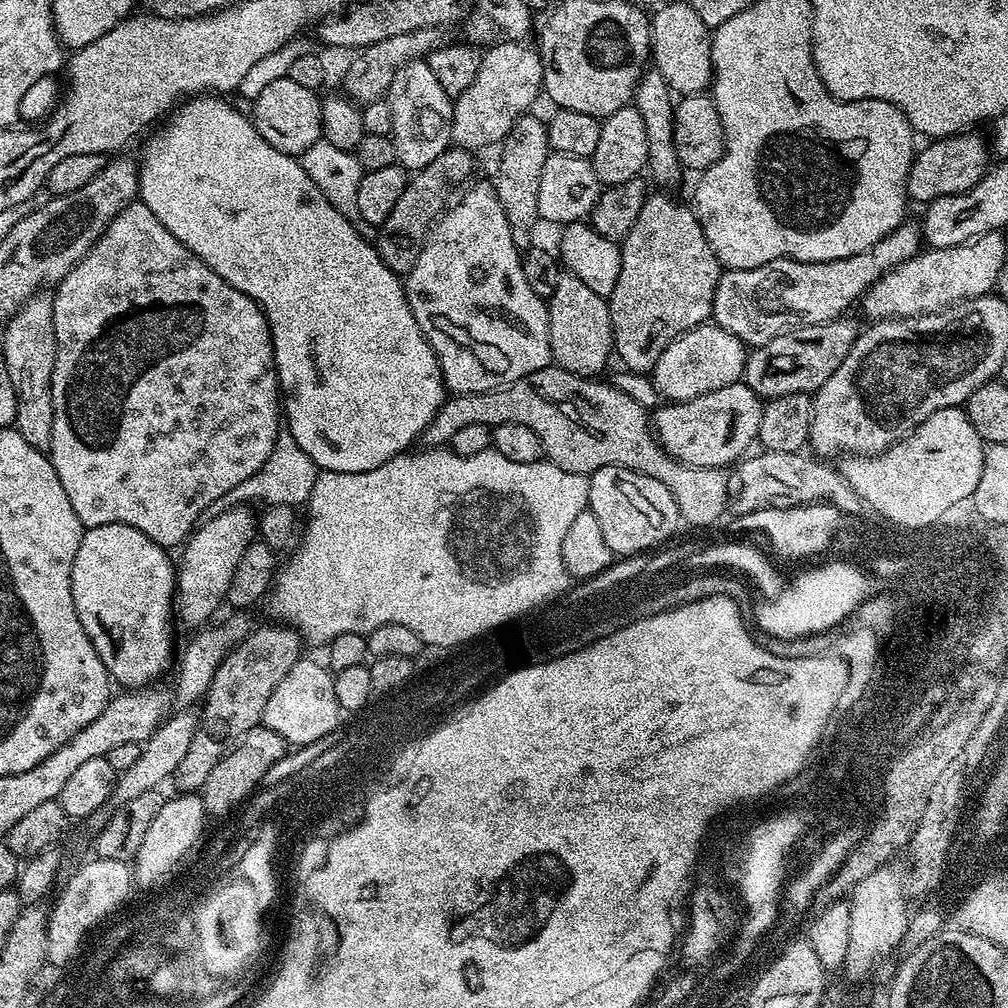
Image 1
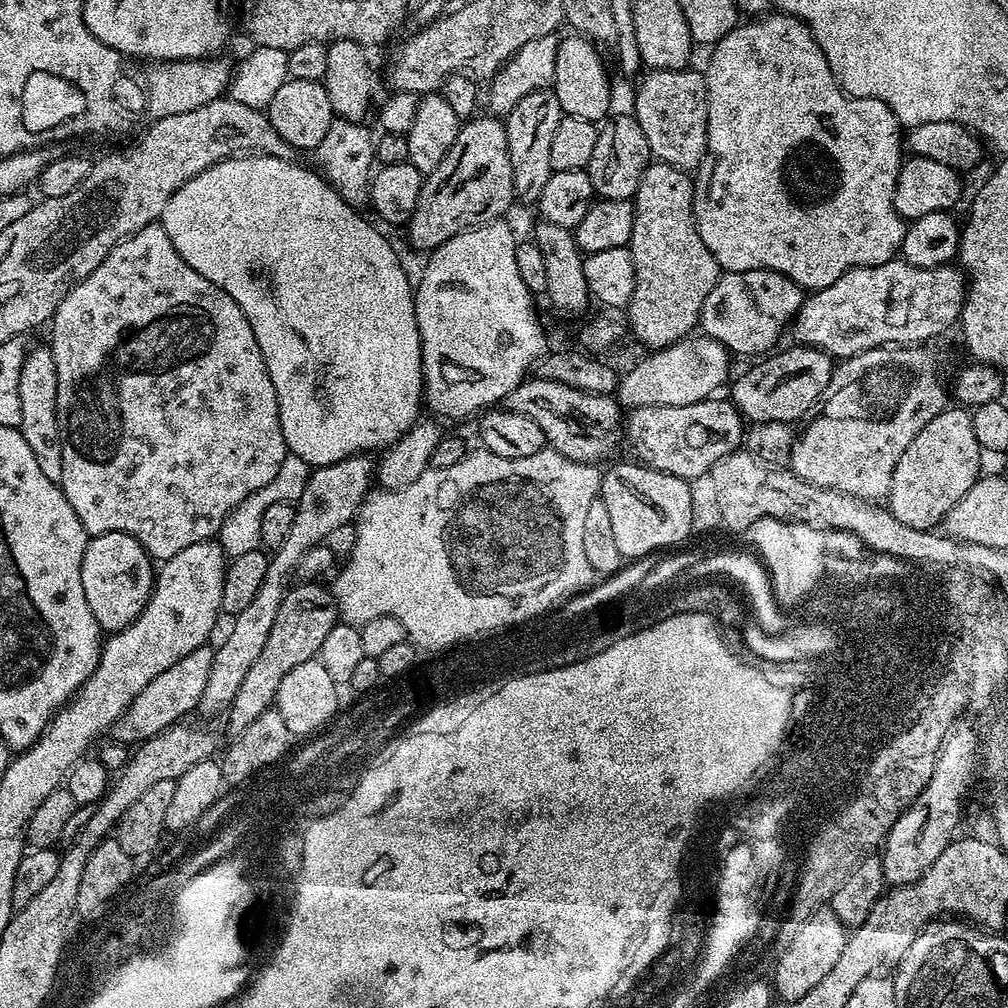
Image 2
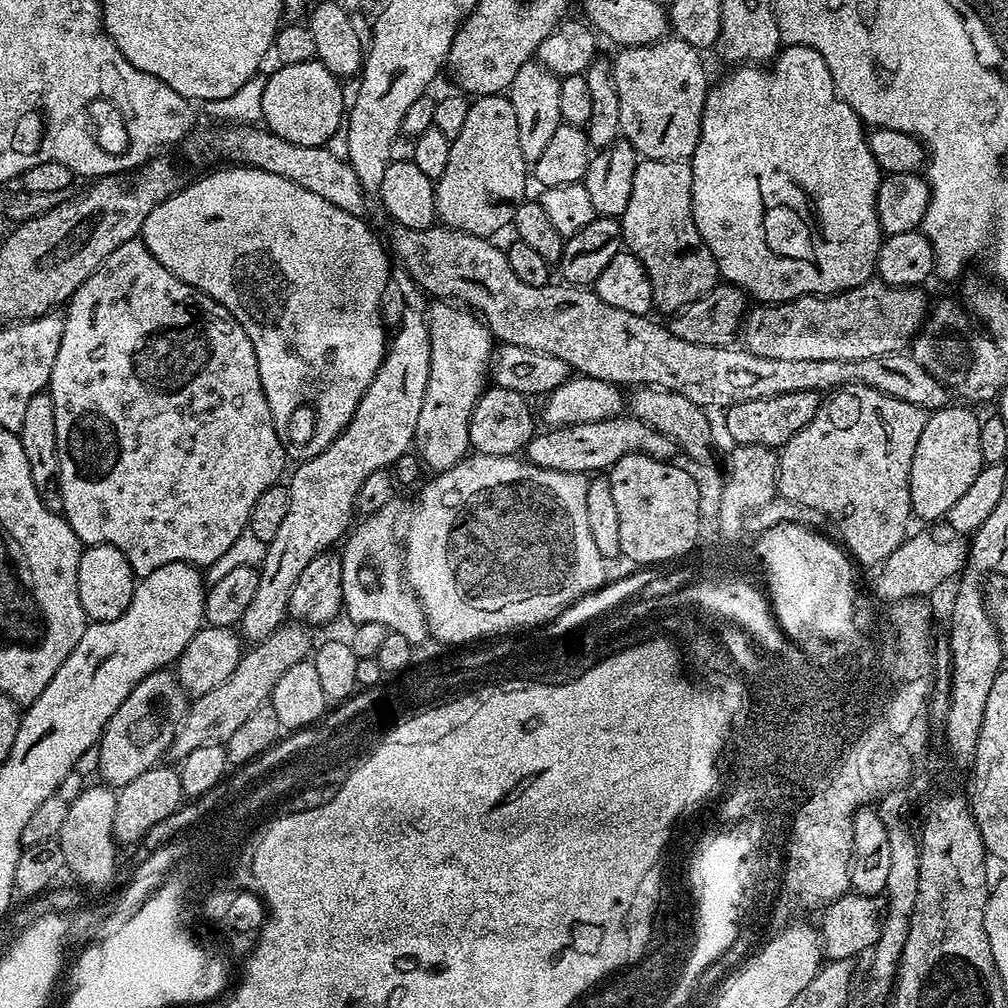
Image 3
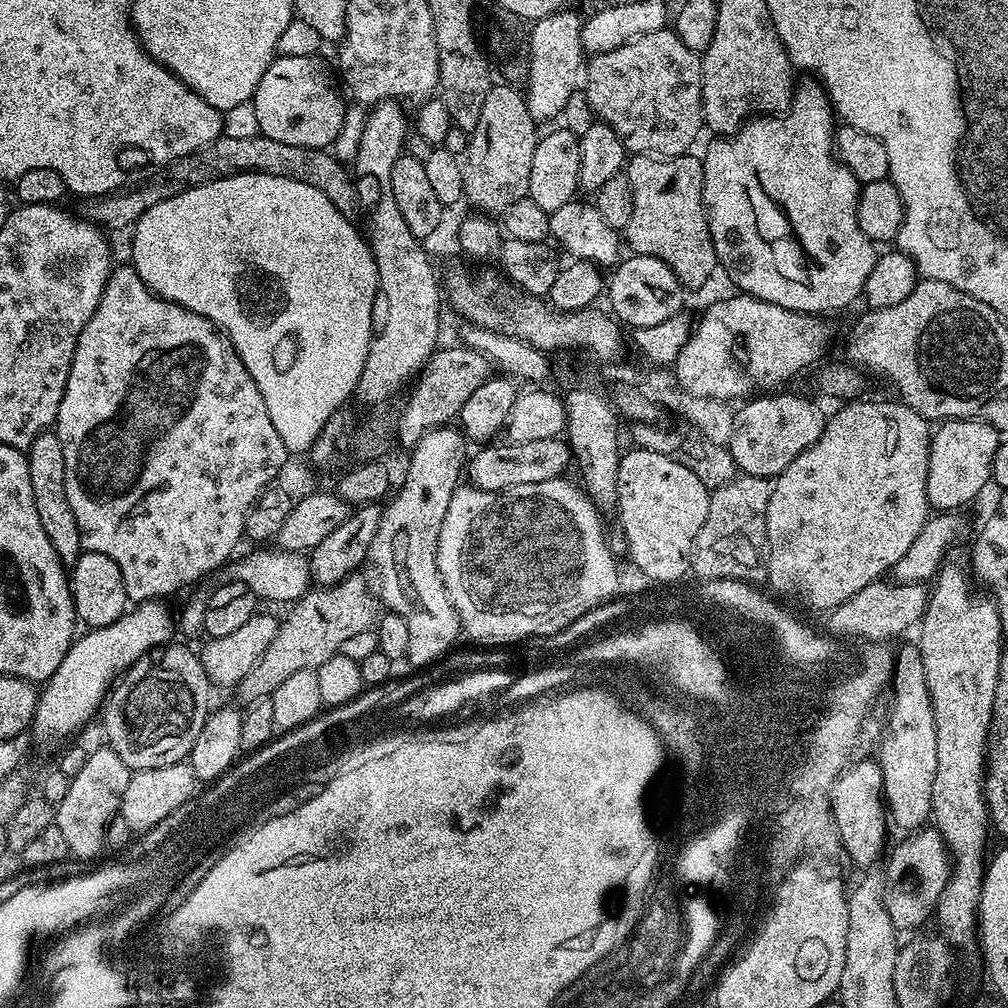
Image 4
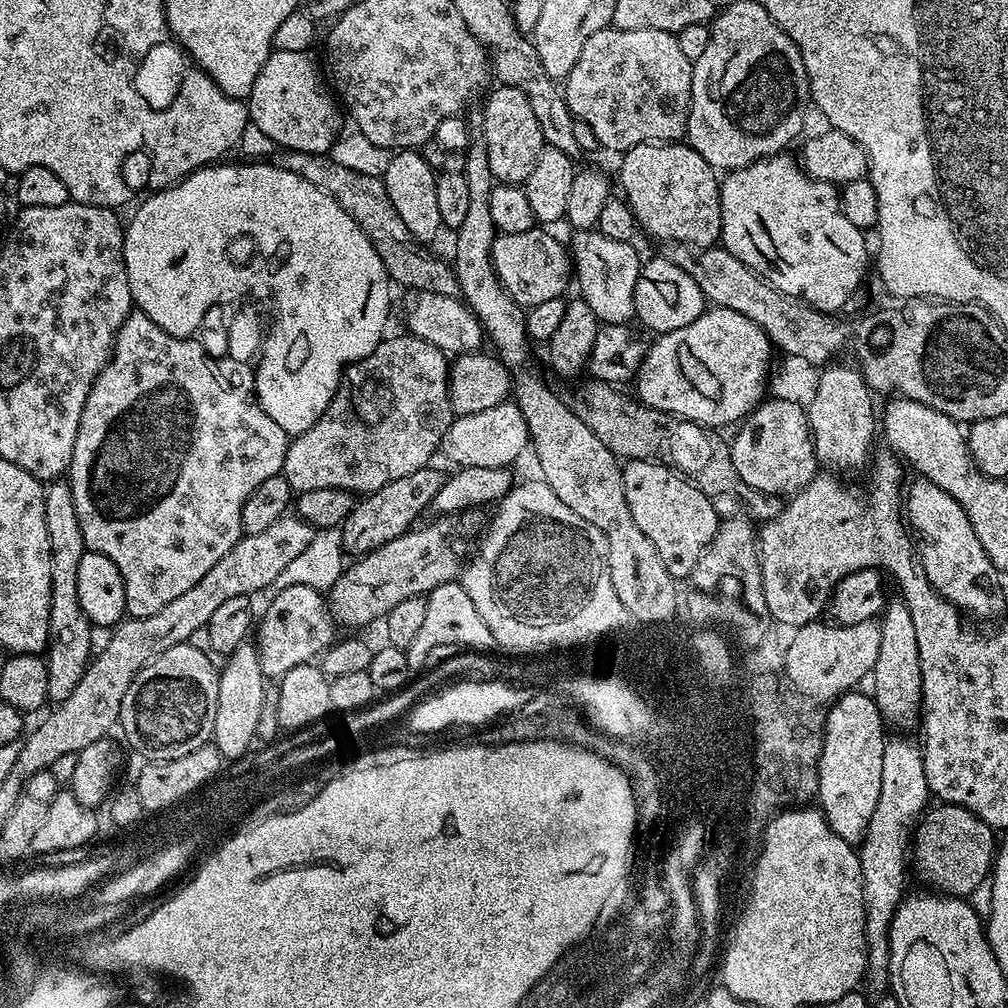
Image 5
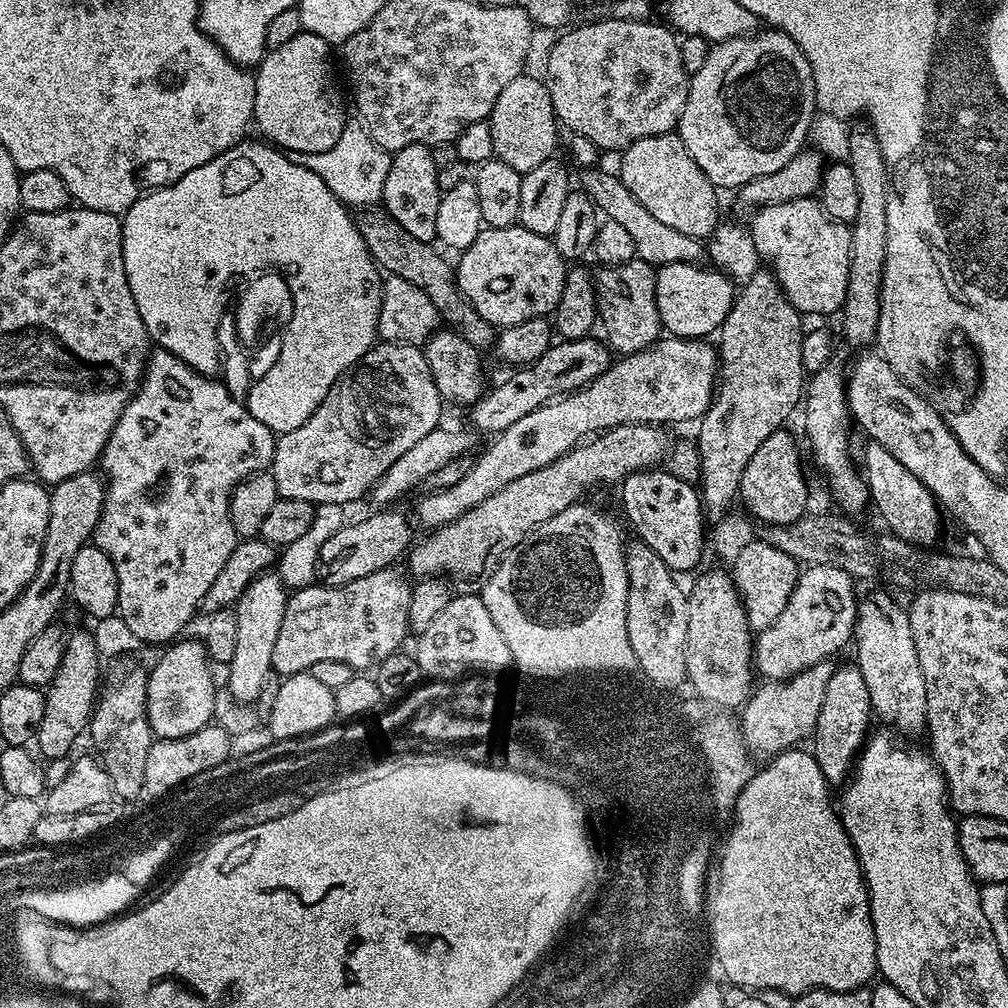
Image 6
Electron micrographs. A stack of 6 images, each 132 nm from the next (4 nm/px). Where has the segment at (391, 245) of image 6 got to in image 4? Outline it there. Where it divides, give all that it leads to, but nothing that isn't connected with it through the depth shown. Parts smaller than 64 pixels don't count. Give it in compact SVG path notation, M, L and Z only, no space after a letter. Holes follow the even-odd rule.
M221 134L214 142L194 150L194 154L186 154L168 164L153 167L149 176L141 178L137 184L129 183L105 196L86 196L79 201L78 215L82 220L89 220L101 229L131 229L136 221L150 210L150 206L158 206L158 202L166 202L166 198L174 198L186 190L194 190L198 186L206 186L215 180L227 176L237 176L243 172L258 174L274 174L274 178L294 178L294 182L306 182L306 186L314 186L314 190L322 190L334 206L342 213L351 213L352 199L356 192L352 189L354 176L340 164L331 151L306 146L290 146L287 142L274 142L274 138L257 135L252 138L230 138Z

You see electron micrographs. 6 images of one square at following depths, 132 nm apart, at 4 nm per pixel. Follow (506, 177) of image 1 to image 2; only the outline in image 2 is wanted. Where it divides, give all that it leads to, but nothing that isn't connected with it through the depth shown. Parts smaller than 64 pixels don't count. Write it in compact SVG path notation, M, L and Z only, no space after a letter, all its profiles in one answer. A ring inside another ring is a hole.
M551 90L531 92L510 110L506 117L504 129L510 150L510 170L514 174L514 190L519 203L535 205L542 194L542 186L552 177L550 166L550 145L554 130L558 130L561 118L556 93Z

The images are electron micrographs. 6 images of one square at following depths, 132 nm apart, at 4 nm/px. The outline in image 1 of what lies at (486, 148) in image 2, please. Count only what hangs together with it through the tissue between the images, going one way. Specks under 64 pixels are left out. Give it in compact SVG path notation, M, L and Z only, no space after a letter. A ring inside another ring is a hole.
M449 146L441 156L434 158L434 162L430 162L430 166L419 169L409 179L406 190L402 190L398 202L394 202L394 210L390 210L390 218L379 225L374 241L376 249L382 262L386 262L386 266L390 266L390 270L397 276L407 277L414 262L418 262L418 254L422 254L438 217L449 203L447 200L452 188L458 187L471 174L472 156L473 153L467 148Z

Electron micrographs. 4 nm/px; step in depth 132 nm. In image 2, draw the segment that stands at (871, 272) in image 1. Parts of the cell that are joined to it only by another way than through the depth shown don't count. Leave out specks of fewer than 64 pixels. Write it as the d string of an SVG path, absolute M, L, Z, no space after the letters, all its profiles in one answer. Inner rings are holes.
M765 268L724 272L702 306L699 327L703 335L719 342L729 353L760 358L781 343L780 335L795 320L805 295L805 289L790 278Z

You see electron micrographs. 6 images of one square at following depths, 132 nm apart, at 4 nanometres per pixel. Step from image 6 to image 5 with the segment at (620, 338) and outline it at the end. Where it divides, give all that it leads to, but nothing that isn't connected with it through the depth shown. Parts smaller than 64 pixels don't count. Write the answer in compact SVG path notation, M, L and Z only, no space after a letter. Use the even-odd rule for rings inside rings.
M580 230L575 233L570 243L570 260L574 265L574 280L580 283L579 299L594 310L597 320L605 324L628 324L636 315L634 306L634 286L640 277L642 256L636 253L636 244L632 242L614 242L614 238L606 238L598 230Z

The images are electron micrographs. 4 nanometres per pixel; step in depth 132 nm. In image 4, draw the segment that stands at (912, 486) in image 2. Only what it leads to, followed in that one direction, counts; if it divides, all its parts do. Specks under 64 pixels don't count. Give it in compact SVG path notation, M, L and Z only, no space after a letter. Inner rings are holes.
M946 420L931 433L928 446L926 494L936 510L960 510L992 479L992 463L1002 439L994 426L981 420Z

